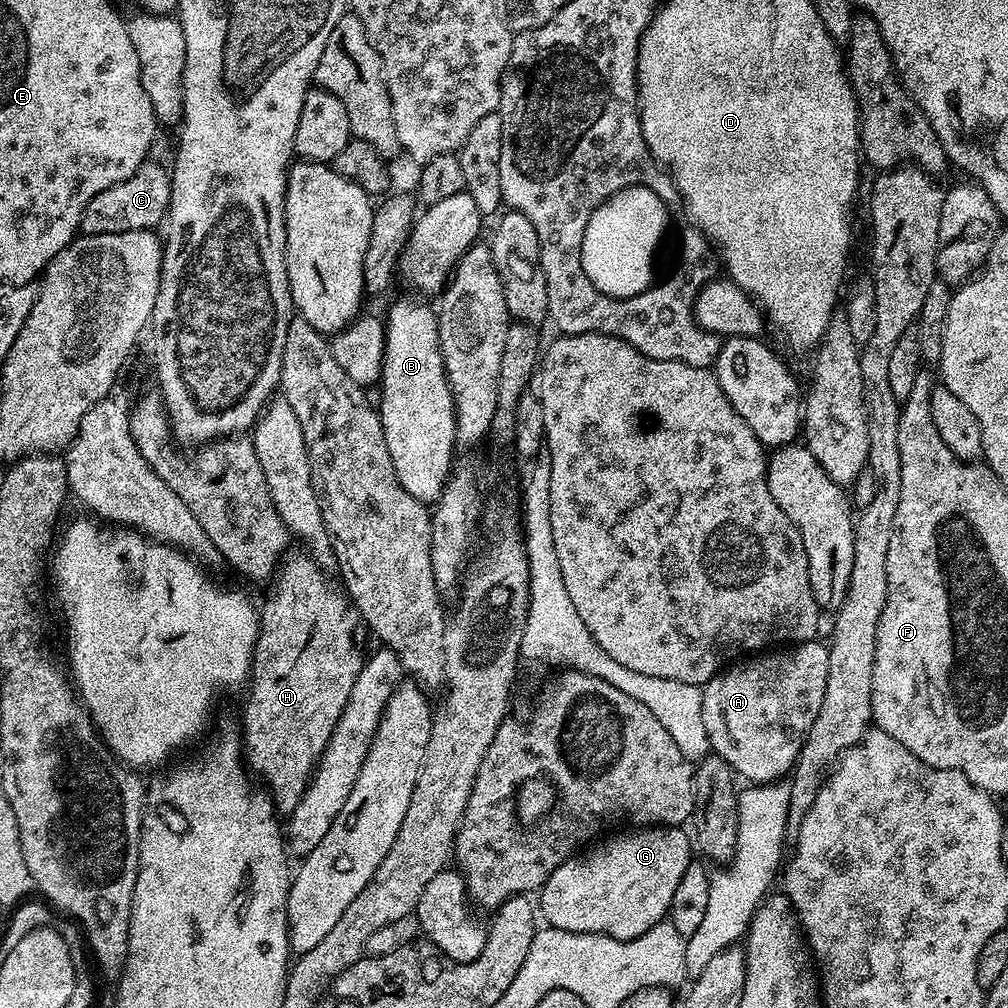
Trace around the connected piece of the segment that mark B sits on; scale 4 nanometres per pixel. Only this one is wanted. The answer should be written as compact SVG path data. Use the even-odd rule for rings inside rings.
M412 298L416 300L396 300L392 304L392 309L389 310L388 316L386 315L386 327L384 330L384 366L380 369L380 378L378 381L379 387L384 387L380 392L380 404L378 400L378 411L380 414L380 421L384 427L386 434L386 447L390 450L390 458L394 462L394 470L398 474L398 482L402 482L402 486L410 494L414 494L414 498L418 498L418 502L432 506L439 501L440 496L444 492L444 486L448 482L452 468L452 452L457 451L456 446L456 407L454 406L454 398L452 391L448 385L446 378L446 366L442 358L442 350L440 349L440 321L437 313L420 298Z

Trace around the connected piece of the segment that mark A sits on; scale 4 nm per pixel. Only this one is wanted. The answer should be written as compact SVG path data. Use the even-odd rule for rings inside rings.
M819 639L806 640L787 650L752 654L741 660L744 660L741 664L733 668L725 667L703 685L702 726L706 726L708 731L711 751L723 758L737 777L745 776L748 782L757 785L776 782L787 777L795 768L796 760L800 757L800 747L822 710L822 698L826 695L826 674L830 671L828 645Z

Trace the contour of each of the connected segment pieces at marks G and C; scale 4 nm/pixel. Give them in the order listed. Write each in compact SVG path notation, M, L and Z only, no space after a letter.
M644 826L632 830L629 836L612 836L593 843L587 850L573 854L556 867L554 874L538 893L538 912L549 925L567 932L599 932L615 940L633 940L644 936L655 924L668 915L670 898L686 874L686 866L693 863L694 844L680 826Z
M145 160L130 178L94 194L94 198L86 202L86 210L82 210L80 219L83 235L146 232L155 229L155 224L167 217L168 208L172 205L172 178L169 169L155 164L154 160Z

